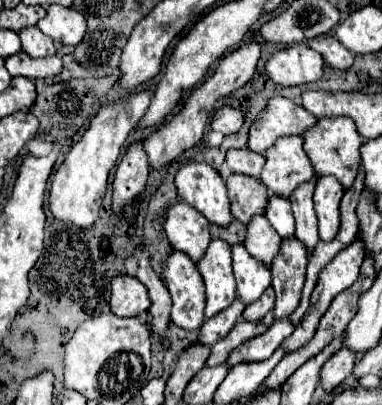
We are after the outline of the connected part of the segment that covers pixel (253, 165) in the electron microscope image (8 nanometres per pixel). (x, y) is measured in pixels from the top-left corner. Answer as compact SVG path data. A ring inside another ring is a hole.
M228 150L228 154L226 154L226 164L228 164L230 172L246 174L252 178L260 176L264 162L266 162L266 158L252 150Z

